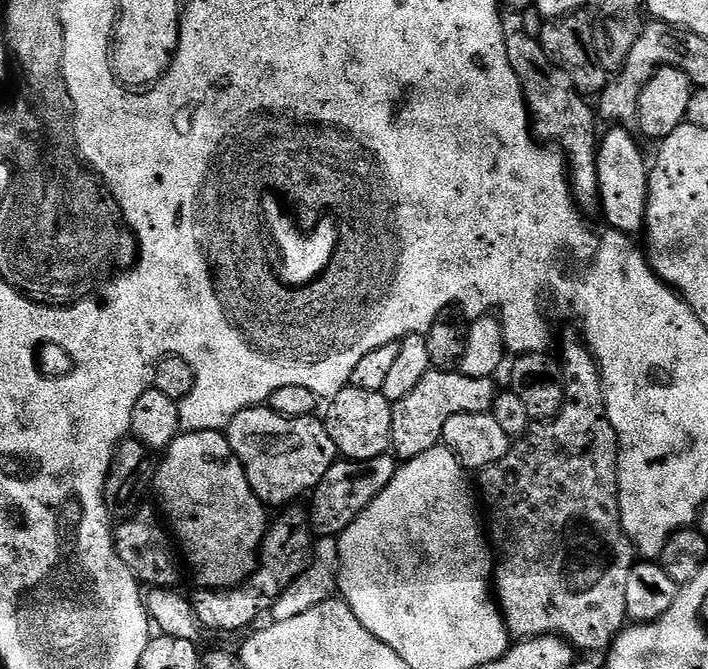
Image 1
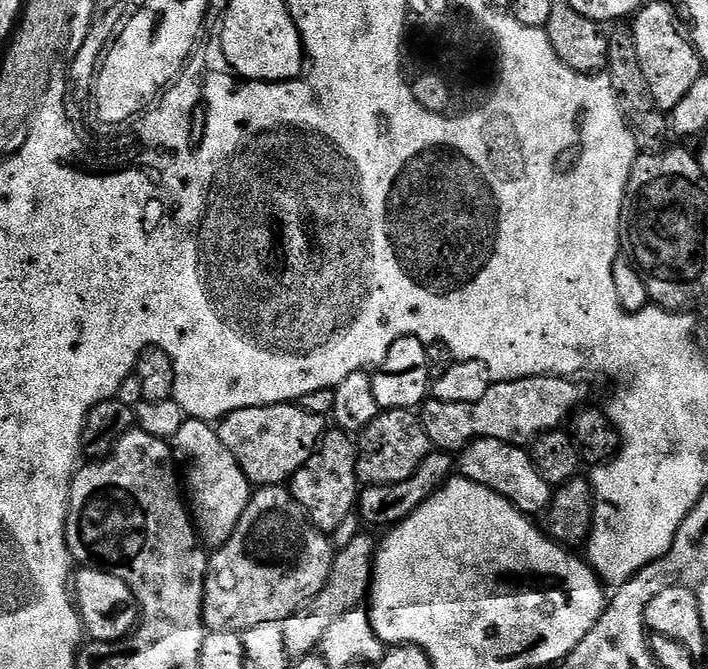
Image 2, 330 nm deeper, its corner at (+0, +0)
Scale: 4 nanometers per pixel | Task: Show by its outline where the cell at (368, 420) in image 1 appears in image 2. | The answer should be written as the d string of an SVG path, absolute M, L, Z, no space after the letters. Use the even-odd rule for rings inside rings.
M390 408L381 411L380 415L374 418L374 422L370 422L370 426L358 436L356 474L359 483L367 486L369 484L402 482L406 478L410 478L410 474L414 474L414 470L418 470L418 466L427 458L429 451L428 435L415 411L406 408Z

